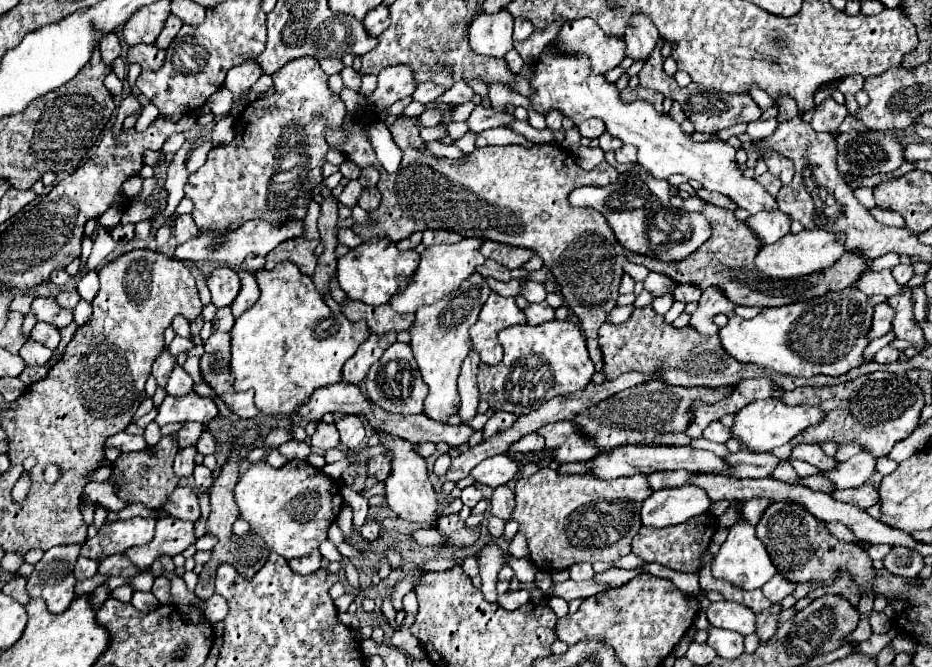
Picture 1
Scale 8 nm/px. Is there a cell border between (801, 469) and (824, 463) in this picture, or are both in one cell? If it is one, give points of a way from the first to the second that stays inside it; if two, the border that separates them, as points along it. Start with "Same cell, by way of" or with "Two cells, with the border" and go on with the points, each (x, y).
Two cells, with the border (791, 456), (801, 459), (802, 461), (808, 462), (810, 465), (813, 465), (815, 468), (818, 468), (819, 472)

